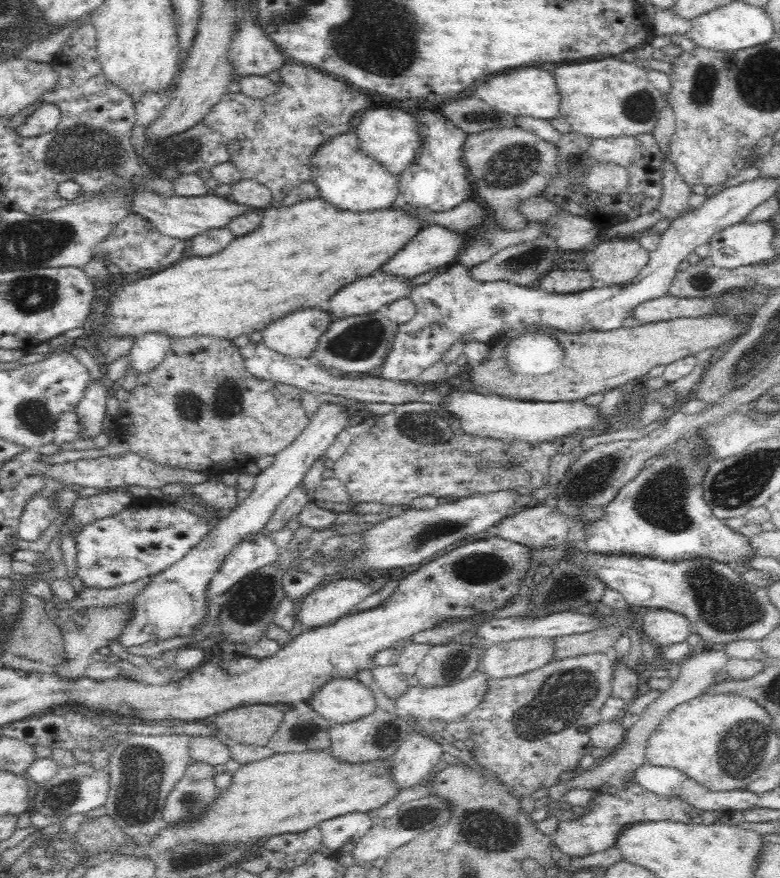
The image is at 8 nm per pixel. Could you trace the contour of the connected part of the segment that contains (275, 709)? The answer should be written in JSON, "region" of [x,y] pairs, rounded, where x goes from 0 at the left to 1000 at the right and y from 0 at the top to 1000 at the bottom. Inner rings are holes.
{"region":[[[326,802],[290,809],[267,820],[305,846],[340,851],[362,823],[363,810],[356,803]]]}

